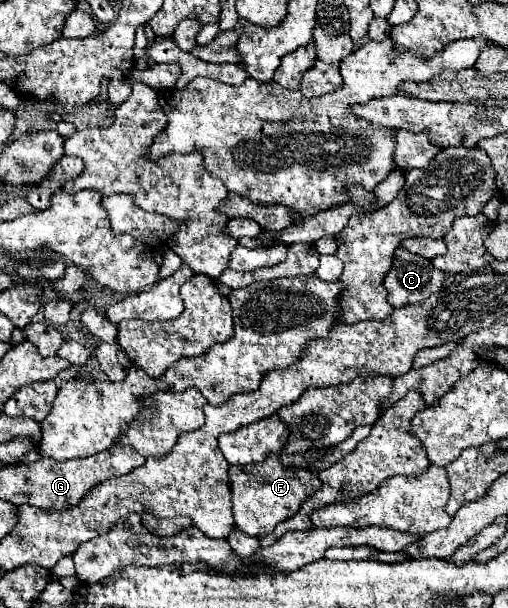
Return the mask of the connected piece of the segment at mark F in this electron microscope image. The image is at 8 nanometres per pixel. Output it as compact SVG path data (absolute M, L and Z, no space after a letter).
M277 452L269 454L269 458L257 464L229 466L227 472L231 482L235 526L257 538L273 532L273 526L277 526L279 522L293 518L293 514L301 510L301 502L305 502L305 498L311 498L321 488L317 474L313 474L311 470L281 466L281 456Z

